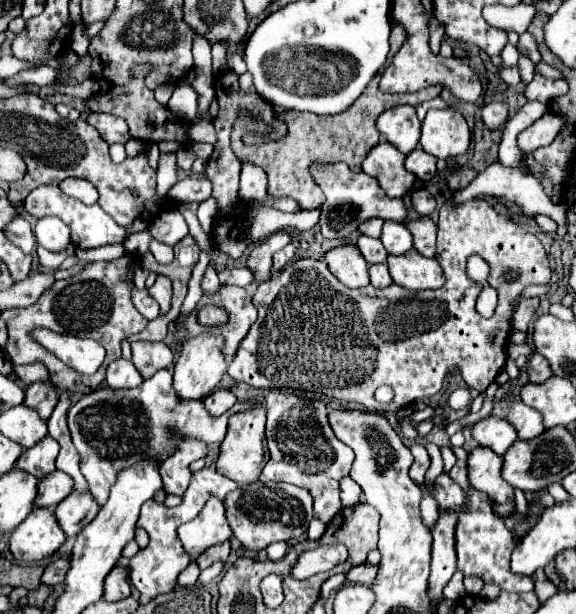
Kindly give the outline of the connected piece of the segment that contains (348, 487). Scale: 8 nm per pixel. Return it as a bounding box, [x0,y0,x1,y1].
[340,476,362,506]

